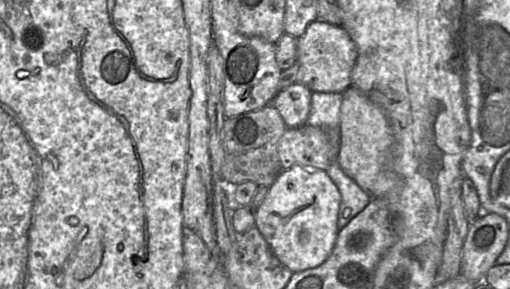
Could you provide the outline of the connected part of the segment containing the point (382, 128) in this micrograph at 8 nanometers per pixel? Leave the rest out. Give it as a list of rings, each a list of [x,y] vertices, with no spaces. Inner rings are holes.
[[[350,86],[342,94],[337,162],[363,190],[375,197],[371,194],[372,185],[381,171],[382,164],[385,163],[392,143],[390,124],[382,109],[357,87]]]

